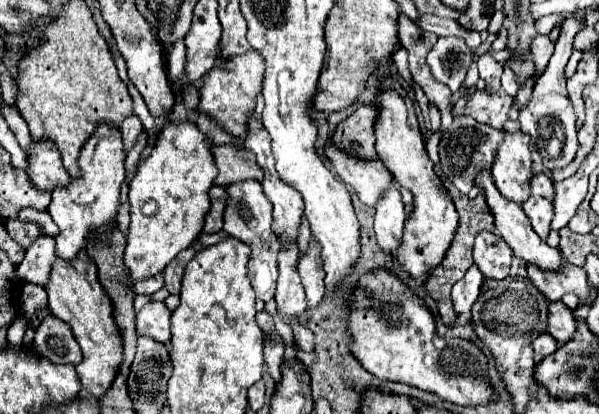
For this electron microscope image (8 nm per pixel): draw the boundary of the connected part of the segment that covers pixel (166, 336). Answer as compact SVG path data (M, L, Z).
M150 301L136 313L136 327L138 335L146 335L154 341L162 341L170 345L172 325L170 325L172 311L166 311L164 301Z

